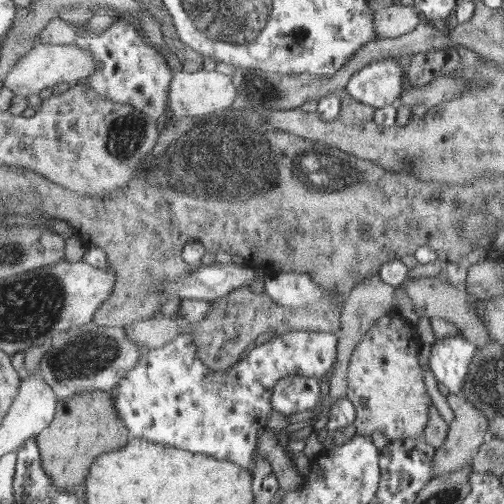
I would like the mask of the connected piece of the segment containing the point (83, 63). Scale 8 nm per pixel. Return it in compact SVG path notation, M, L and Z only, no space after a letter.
M37 42L36 47L22 57L12 72L6 76L5 87L10 86L17 96L29 97L39 94L44 88L53 88L62 82L78 84L82 78L94 76L98 72L98 64L100 61L96 59L94 51L78 45L78 42L64 44Z

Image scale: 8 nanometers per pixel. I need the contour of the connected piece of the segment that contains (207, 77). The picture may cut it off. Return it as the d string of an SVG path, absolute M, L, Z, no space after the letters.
M206 69L197 72L174 71L174 79L172 79L169 92L170 113L175 116L204 117L226 111L232 109L239 92L234 75L206 71Z

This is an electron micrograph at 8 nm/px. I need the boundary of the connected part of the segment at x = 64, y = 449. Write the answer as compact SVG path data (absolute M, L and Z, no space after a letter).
M115 391L84 392L59 402L54 422L37 438L42 452L42 464L54 486L70 490L82 486L92 474L96 458L122 450L129 444L133 435L118 414L114 395Z

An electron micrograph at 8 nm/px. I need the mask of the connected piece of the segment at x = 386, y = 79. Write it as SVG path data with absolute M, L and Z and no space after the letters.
M394 57L371 61L354 74L346 90L359 102L374 109L396 105L404 94L405 75L398 59Z

